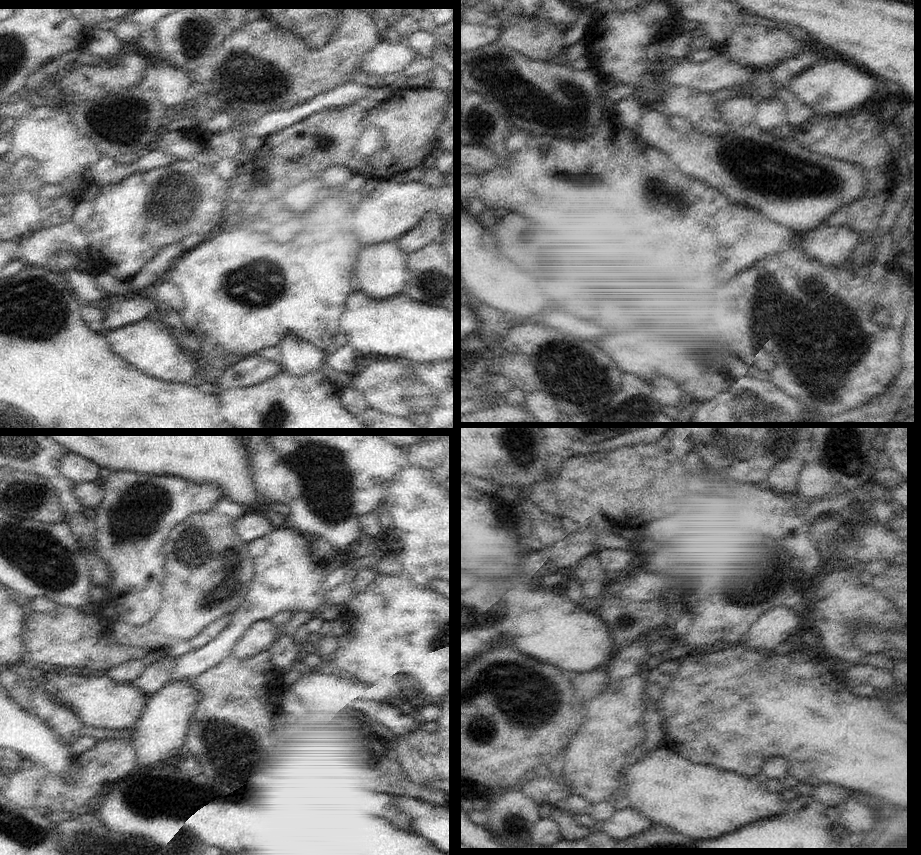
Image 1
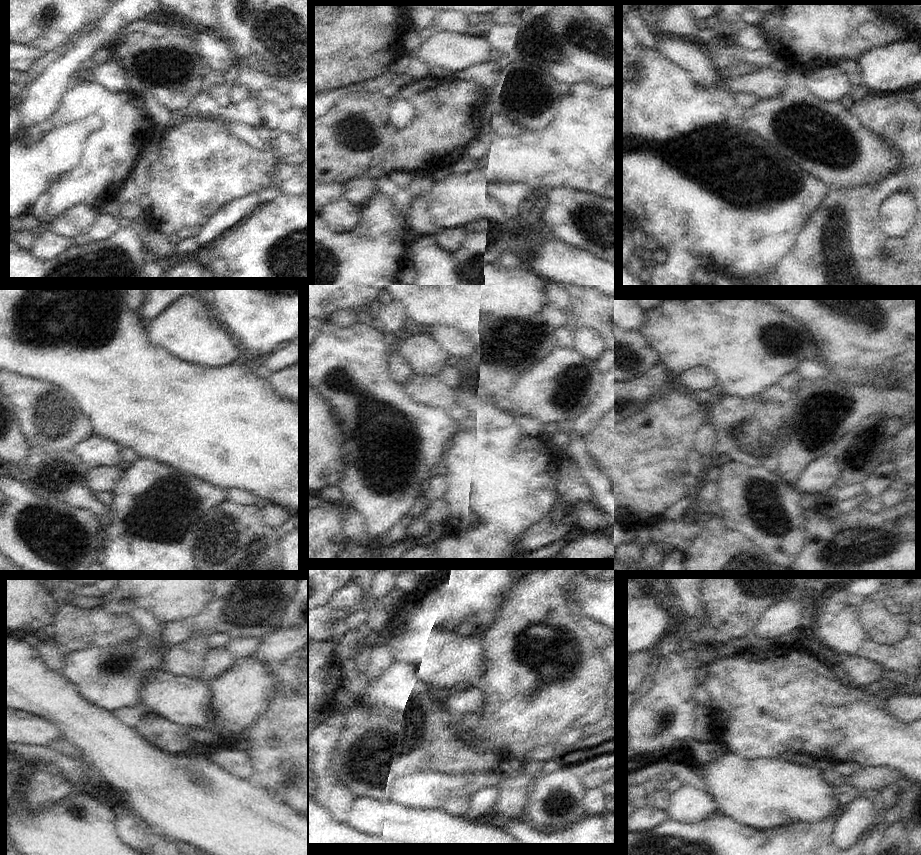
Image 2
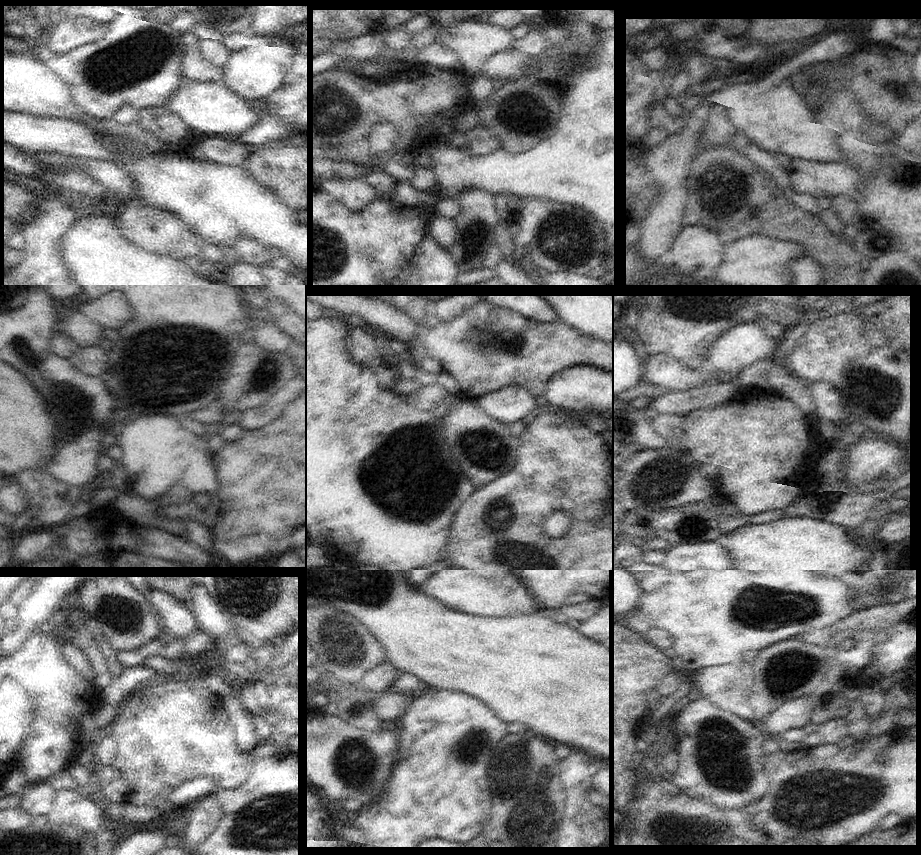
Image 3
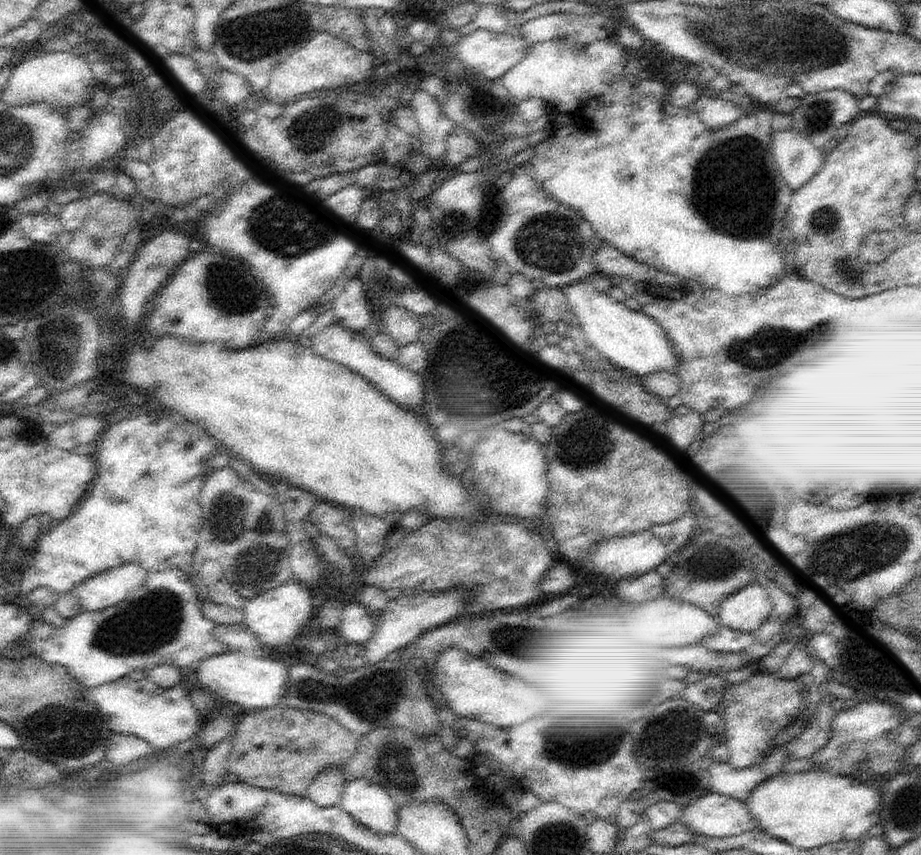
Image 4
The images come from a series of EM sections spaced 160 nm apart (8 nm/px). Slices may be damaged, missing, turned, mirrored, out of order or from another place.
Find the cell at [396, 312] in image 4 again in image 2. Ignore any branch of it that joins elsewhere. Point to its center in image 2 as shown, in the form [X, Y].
[428, 358]

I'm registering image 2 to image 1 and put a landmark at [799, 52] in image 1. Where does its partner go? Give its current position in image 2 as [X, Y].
[849, 27]

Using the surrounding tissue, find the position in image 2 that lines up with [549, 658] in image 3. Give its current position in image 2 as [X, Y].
[252, 416]

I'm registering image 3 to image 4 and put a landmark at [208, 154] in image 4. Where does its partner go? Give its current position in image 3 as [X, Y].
[173, 750]

